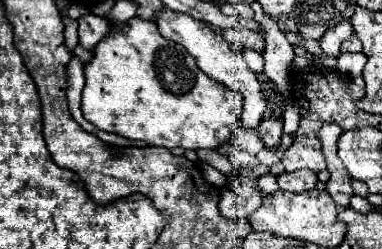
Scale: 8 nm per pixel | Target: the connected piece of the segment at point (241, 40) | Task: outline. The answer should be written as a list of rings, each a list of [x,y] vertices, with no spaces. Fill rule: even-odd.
[[[237,26],[237,28],[231,28],[231,30],[225,30],[223,32],[223,40],[233,46],[233,44],[241,44],[243,48],[247,50],[257,50],[257,52],[263,52],[265,50],[265,40],[263,40],[263,34],[261,32],[253,32],[245,26]]]

